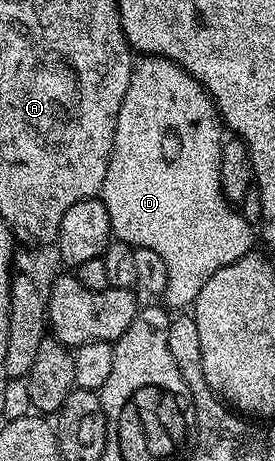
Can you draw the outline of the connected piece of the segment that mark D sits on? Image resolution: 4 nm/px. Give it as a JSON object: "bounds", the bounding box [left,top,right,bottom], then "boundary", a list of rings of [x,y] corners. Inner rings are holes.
{"bounds":[101,57,257,309],"boundary":[[[149,57],[140,58],[132,66],[129,89],[125,89],[125,101],[121,101],[121,109],[117,113],[113,149],[107,162],[101,198],[109,213],[111,234],[118,242],[128,243],[133,248],[153,249],[154,252],[159,253],[164,258],[168,269],[168,285],[165,292],[165,299],[167,300],[165,300],[165,303],[171,309],[174,309],[174,307],[181,307],[177,309],[190,308],[194,304],[197,293],[201,293],[202,287],[205,286],[205,281],[209,281],[209,277],[213,277],[213,273],[217,273],[217,269],[225,269],[225,265],[233,265],[233,261],[252,254],[254,247],[251,246],[254,245],[255,239],[257,243],[256,228],[247,223],[242,213],[228,203],[227,198],[223,196],[221,189],[221,149],[223,148],[224,138],[225,124],[219,118],[219,113],[203,113],[203,111],[195,111],[195,109],[185,107],[185,91],[165,91],[159,73],[149,65]]]}

